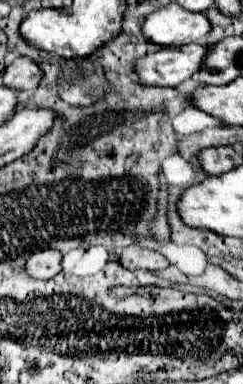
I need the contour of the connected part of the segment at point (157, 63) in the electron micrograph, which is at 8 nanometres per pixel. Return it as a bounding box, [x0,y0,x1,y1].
[135,43,205,87]

